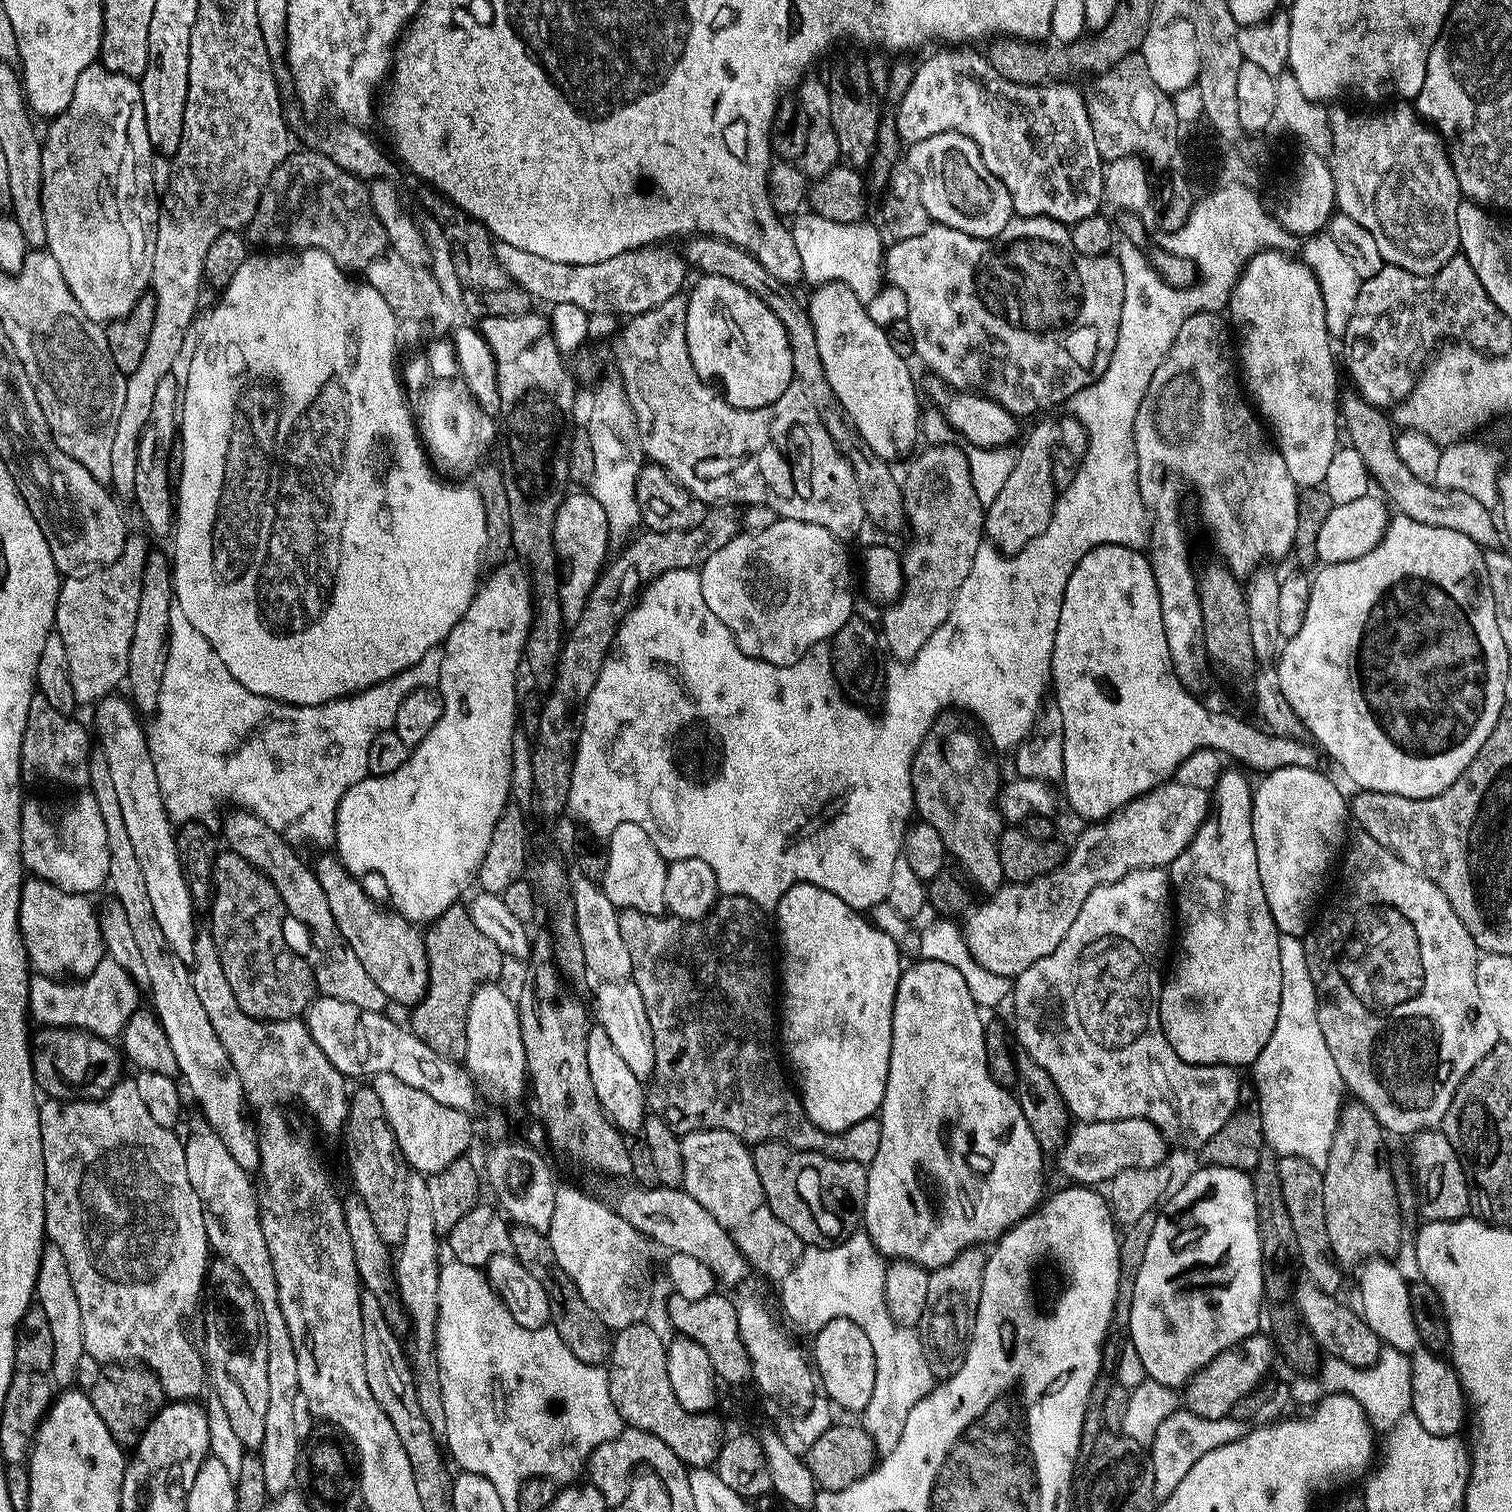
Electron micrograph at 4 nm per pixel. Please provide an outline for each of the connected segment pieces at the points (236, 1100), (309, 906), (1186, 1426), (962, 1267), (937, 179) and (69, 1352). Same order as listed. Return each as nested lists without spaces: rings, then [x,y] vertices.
[[[100,754],[93,755],[89,762],[88,766],[88,784],[90,785],[90,791],[92,797],[98,802],[98,810],[102,814],[102,823],[106,825],[106,846],[110,846],[110,870],[108,871],[108,882],[107,887],[110,890],[111,895],[116,897],[118,902],[122,904],[124,910],[126,910],[127,915],[127,925],[131,927],[131,931],[135,937],[135,944],[138,945],[139,951],[143,957],[143,963],[147,967],[147,977],[150,978],[149,986],[147,991],[152,994],[152,1005],[150,1005],[151,1011],[154,1013],[156,1019],[159,1021],[162,1030],[165,1031],[165,1038],[169,1040],[170,1048],[174,1052],[174,1058],[177,1060],[177,1073],[182,1077],[184,1075],[183,1083],[186,1085],[188,1083],[188,1088],[192,1091],[192,1096],[194,1099],[200,1103],[200,1108],[204,1111],[203,1119],[212,1127],[212,1131],[218,1134],[218,1138],[222,1138],[222,1142],[226,1142],[226,1150],[230,1150],[230,1154],[234,1154],[234,1162],[238,1162],[238,1166],[242,1166],[247,1170],[256,1170],[260,1166],[260,1142],[255,1131],[250,1130],[250,1120],[244,1117],[244,1112],[246,1113],[246,1101],[244,1099],[244,1091],[242,1090],[242,1082],[238,1078],[238,1070],[234,1070],[234,1066],[230,1062],[230,1058],[226,1054],[226,1050],[222,1046],[222,1042],[218,1038],[218,1034],[214,1034],[214,1026],[210,1026],[210,1018],[206,1018],[206,1010],[202,1006],[202,1002],[198,1002],[198,994],[194,990],[194,982],[192,981],[192,973],[190,971],[189,965],[182,959],[178,958],[178,954],[174,954],[174,950],[170,950],[170,942],[166,942],[166,937],[162,934],[162,929],[158,926],[158,918],[154,918],[154,906],[150,906],[150,894],[146,890],[146,878],[142,878],[142,865],[138,863],[138,854],[134,854],[134,845],[130,842],[130,837],[126,831],[126,822],[122,819],[122,810],[118,803],[118,794],[114,791],[113,782],[110,779],[110,766],[106,766],[106,758]]]
[[[232,810],[224,820],[224,840],[234,854],[246,858],[250,866],[254,866],[278,890],[284,903],[284,911],[292,916],[308,931],[308,952],[306,959],[312,968],[312,978],[317,989],[325,996],[352,1002],[364,1011],[384,1012],[390,1001],[378,985],[366,974],[362,962],[358,962],[354,950],[342,938],[338,926],[334,922],[334,914],[330,912],[330,902],[326,902],[326,893],[318,886],[318,878],[311,867],[304,865],[293,845],[285,842],[278,833],[270,830],[262,818],[247,810]]]
[[[1187,1410],[1172,1412],[1170,1418],[1166,1418],[1162,1426],[1158,1426],[1158,1434],[1154,1434],[1150,1445],[1150,1463],[1157,1501],[1170,1498],[1170,1494],[1174,1494],[1174,1486],[1178,1486],[1178,1482],[1182,1482],[1182,1478],[1190,1474],[1190,1469],[1194,1467],[1194,1462],[1198,1462],[1198,1458],[1210,1454],[1210,1450],[1218,1450],[1218,1446],[1226,1446],[1242,1438],[1249,1430],[1247,1423],[1229,1415],[1222,1418],[1198,1418]]]
[[[973,1246],[962,1250],[962,1254],[954,1258],[954,1262],[946,1262],[946,1266],[928,1272],[930,1287],[926,1289],[926,1306],[922,1310],[918,1335],[922,1342],[922,1350],[926,1354],[926,1362],[930,1362],[930,1370],[937,1381],[947,1380],[962,1366],[968,1342],[972,1339],[972,1327],[976,1321],[978,1298],[982,1290],[982,1274],[987,1261],[988,1252],[983,1247]]]
[[[939,132],[911,145],[910,164],[921,178],[921,198],[932,222],[990,240],[1014,218],[1006,186],[982,162],[980,147],[960,132]]]
[[[45,1243],[42,1258],[38,1266],[36,1278],[35,1303],[46,1314],[50,1321],[50,1338],[54,1342],[54,1362],[50,1376],[57,1385],[68,1386],[80,1368],[80,1360],[85,1359],[82,1342],[82,1314],[78,1310],[78,1298],[74,1294],[74,1282],[70,1282],[70,1269],[66,1266],[66,1258],[62,1250],[52,1243]]]

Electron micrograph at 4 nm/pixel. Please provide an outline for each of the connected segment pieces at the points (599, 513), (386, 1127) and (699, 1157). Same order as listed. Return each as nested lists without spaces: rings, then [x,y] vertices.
[[[588,490],[569,491],[562,506],[558,506],[558,514],[554,518],[554,550],[560,564],[558,599],[562,601],[565,625],[576,624],[578,618],[582,618],[582,610],[586,610],[590,590],[594,590],[609,559],[608,547],[608,519],[598,498],[594,498]]]
[[[370,1086],[351,1093],[348,1117],[342,1129],[344,1156],[348,1159],[348,1172],[352,1175],[355,1195],[366,1202],[366,1210],[374,1218],[374,1230],[390,1246],[398,1246],[406,1238],[406,1182],[410,1172],[400,1154],[396,1135],[392,1133],[382,1101]]]
[[[722,1130],[683,1133],[680,1149],[684,1159],[683,1191],[710,1210],[719,1224],[732,1230],[740,1225],[764,1204],[762,1182],[758,1182],[758,1170],[754,1170],[754,1158],[749,1145],[734,1134]]]

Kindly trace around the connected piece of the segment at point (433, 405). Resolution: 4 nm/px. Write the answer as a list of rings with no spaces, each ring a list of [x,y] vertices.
[[[440,376],[429,379],[420,392],[414,396],[414,419],[420,443],[426,449],[426,455],[437,476],[447,478],[452,482],[460,482],[463,476],[471,477],[476,469],[485,463],[484,455],[492,448],[492,443],[498,440],[498,424],[490,414],[479,406],[474,394],[463,378],[456,376]]]

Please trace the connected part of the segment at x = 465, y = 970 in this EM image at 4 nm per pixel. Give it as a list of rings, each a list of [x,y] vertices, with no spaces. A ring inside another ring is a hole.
[[[462,902],[452,904],[427,925],[423,938],[428,959],[428,989],[411,1009],[410,1029],[444,1059],[460,1062],[466,1054],[465,1026],[470,998],[474,998],[481,984],[495,983],[500,978],[506,957],[491,939],[476,929],[467,905]]]

